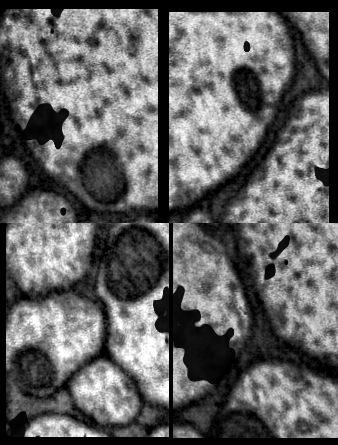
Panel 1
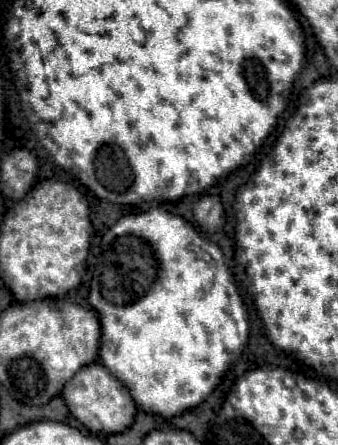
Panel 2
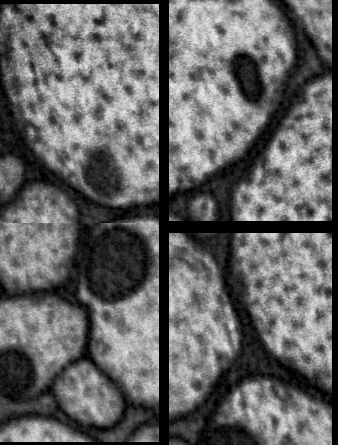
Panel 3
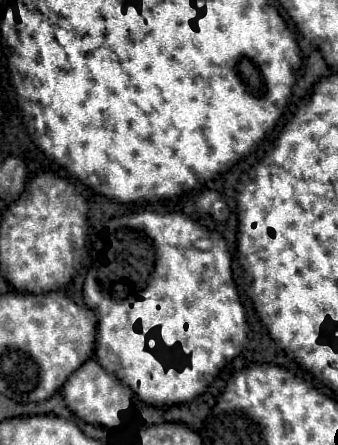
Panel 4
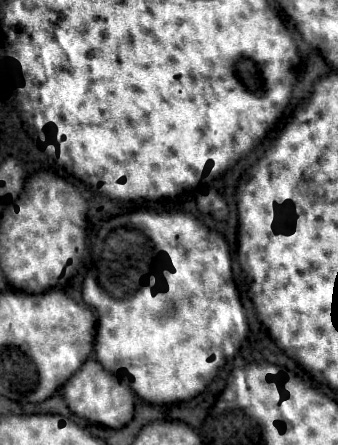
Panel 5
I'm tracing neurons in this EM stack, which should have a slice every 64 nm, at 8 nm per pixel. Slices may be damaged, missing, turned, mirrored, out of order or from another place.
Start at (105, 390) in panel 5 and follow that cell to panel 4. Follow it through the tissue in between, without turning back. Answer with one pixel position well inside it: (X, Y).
(96, 397)

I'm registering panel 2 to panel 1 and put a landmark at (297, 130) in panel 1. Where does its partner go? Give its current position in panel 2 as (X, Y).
(306, 118)

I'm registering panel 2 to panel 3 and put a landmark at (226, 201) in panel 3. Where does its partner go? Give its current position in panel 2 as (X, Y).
(233, 203)

